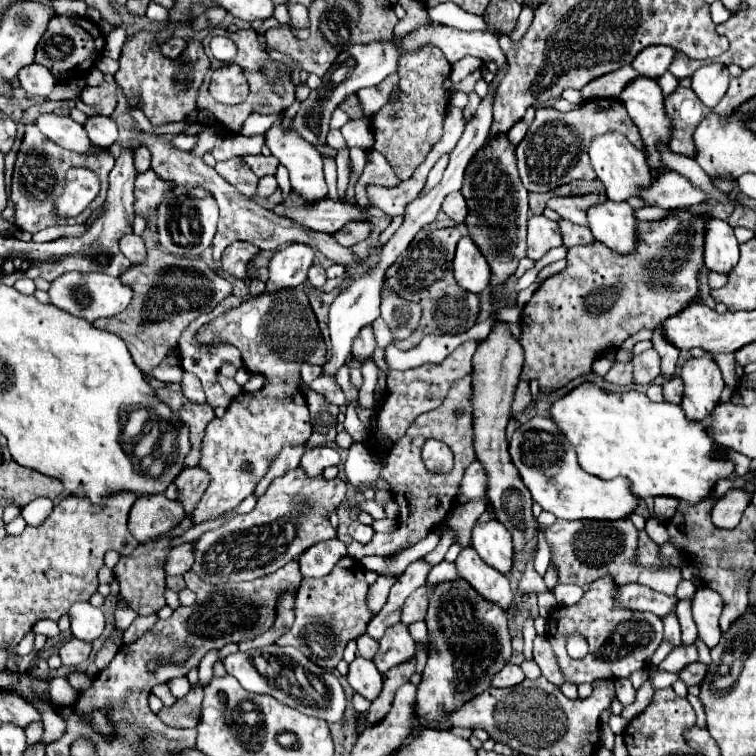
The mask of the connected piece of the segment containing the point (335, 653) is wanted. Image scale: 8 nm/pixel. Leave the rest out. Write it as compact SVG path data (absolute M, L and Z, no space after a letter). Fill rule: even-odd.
M342 557L326 577L302 579L294 603L296 621L292 629L276 641L276 645L292 645L300 649L308 659L316 661L320 667L334 669L342 659L346 643L364 635L372 619L372 611L366 605L366 593L368 583L364 579L364 567L352 557Z

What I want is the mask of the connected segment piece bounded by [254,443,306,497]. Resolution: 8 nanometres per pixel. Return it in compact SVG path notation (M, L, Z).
M306 443L296 445L296 447L284 447L284 449L278 453L276 461L270 465L268 473L266 473L266 475L260 479L260 483L256 485L256 491L254 491L254 493L256 493L258 497L262 497L262 495L266 493L266 489L268 489L268 485L270 485L276 477L288 473L288 469L296 469L296 465L300 463L304 451L306 451Z

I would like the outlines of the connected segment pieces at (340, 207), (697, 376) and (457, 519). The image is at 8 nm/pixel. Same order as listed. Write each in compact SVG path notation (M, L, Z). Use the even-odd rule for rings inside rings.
M324 199L316 205L302 205L302 207L292 207L292 209L278 205L274 213L284 213L286 217L300 221L312 231L322 231L330 235L340 231L350 221L370 221L370 217L366 217L356 205L344 205L332 199Z
M710 353L688 359L680 373L684 381L682 407L692 421L704 421L708 413L718 405L724 389L722 373Z
M482 495L476 501L470 501L462 507L454 507L452 513L448 513L446 523L448 525L460 525L460 543L462 545L470 545L470 535L472 535L472 527L476 523L476 519L490 507L490 499L488 495Z

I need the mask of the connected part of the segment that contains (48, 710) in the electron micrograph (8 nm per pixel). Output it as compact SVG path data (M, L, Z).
M32 701L32 705L36 705L44 717L42 743L48 745L48 743L58 741L58 737L62 737L66 733L66 721L62 717L58 717L58 713L50 705L44 705L42 701Z

